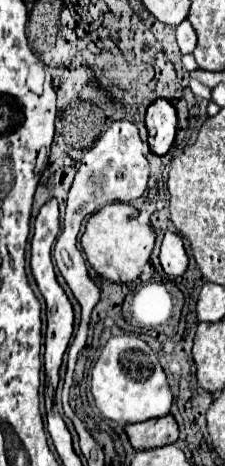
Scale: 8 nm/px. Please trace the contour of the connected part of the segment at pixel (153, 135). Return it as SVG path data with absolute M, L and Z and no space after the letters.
M163 98L155 100L147 108L145 126L149 132L149 138L147 138L149 150L157 156L165 156L171 150L173 140L175 140L175 132L177 132L175 108Z

